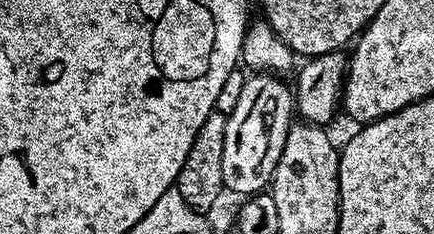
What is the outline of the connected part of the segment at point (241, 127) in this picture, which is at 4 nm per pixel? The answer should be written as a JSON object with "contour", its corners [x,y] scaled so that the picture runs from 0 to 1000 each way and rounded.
{"contour":[[[585,308],[567,338],[567,355],[553,389],[553,419],[530,491],[521,496],[521,560],[516,564],[516,650],[512,697],[516,701],[514,799],[539,829],[574,838],[606,825],[624,791],[631,756],[631,722],[645,684],[645,650],[654,650],[659,585],[680,500],[677,406],[671,372],[647,350],[647,329],[622,308]]]}

